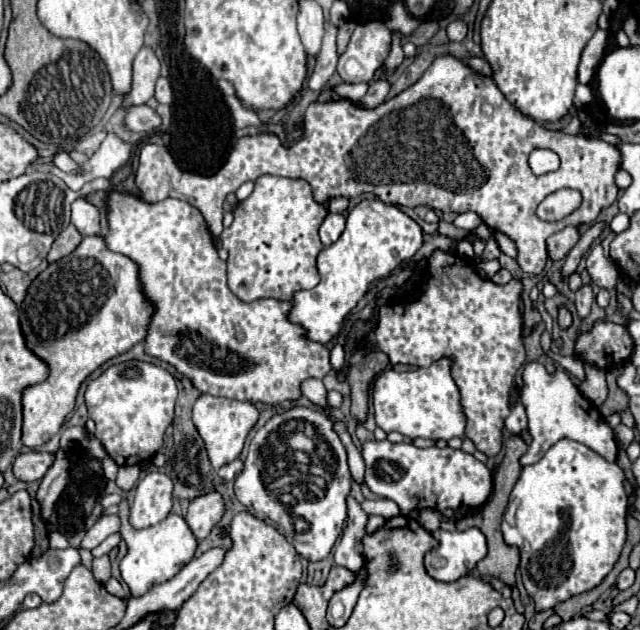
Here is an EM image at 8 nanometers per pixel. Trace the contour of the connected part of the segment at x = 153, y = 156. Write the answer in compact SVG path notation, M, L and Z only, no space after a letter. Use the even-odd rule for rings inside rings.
M443 54L427 68L427 72L413 86L409 86L407 90L403 90L401 94L383 102L377 108L365 110L353 104L351 100L311 104L305 112L303 138L291 148L283 146L279 138L271 134L245 136L237 140L237 146L229 154L225 166L215 176L183 172L173 162L165 146L145 144L141 148L135 182L145 202L157 202L163 198L193 200L193 206L201 210L201 214L207 220L207 228L213 236L219 236L223 230L221 204L225 196L229 192L235 192L243 182L257 180L263 174L307 180L313 188L315 200L321 204L337 196L353 198L363 192L373 192L379 200L387 204L407 208L415 208L421 204L441 212L477 212L493 232L503 232L517 244L517 264L521 266L521 270L529 274L539 274L547 262L545 240L553 232L559 232L565 226L581 226L583 222L595 222L599 212L615 202L619 188L613 176L619 170L619 166L621 152L613 144L607 144L601 138L591 140L543 128L541 124L523 116L517 108L513 108L489 76L481 76L479 72L471 70L461 58ZM535 148L553 150L561 158L561 168L549 174L535 176L527 164L527 158ZM563 188L579 190L583 198L581 206L557 222L541 220L535 212L539 202L543 202L547 194L553 194Z

